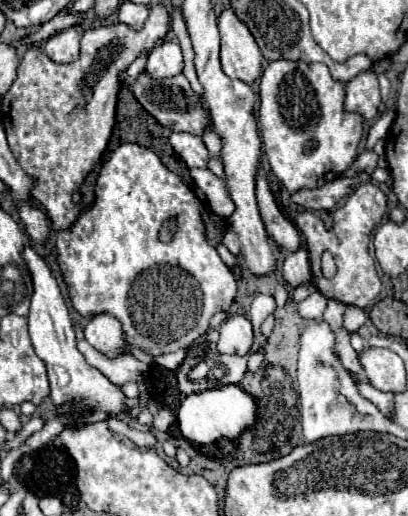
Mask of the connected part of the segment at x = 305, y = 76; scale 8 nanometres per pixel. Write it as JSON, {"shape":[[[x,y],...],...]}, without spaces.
{"shape":[[[275,60],[261,76],[259,96],[259,128],[265,156],[273,174],[291,194],[303,188],[321,188],[353,164],[363,138],[363,118],[343,108],[345,86],[331,78],[325,64]]]}

